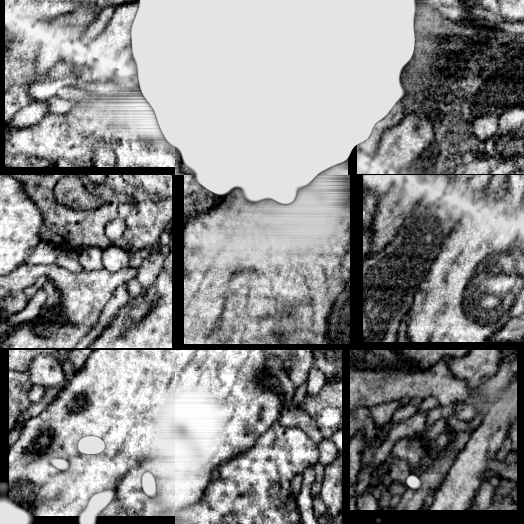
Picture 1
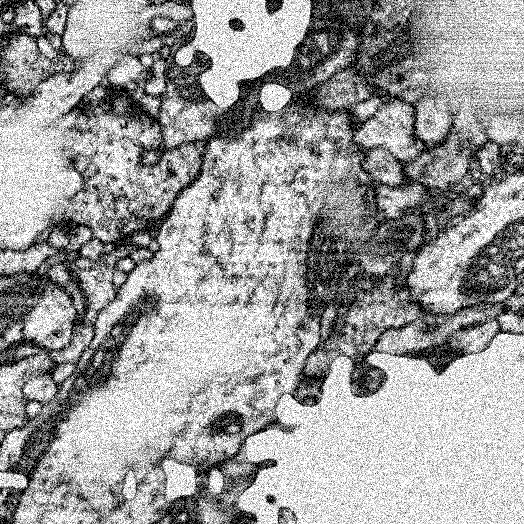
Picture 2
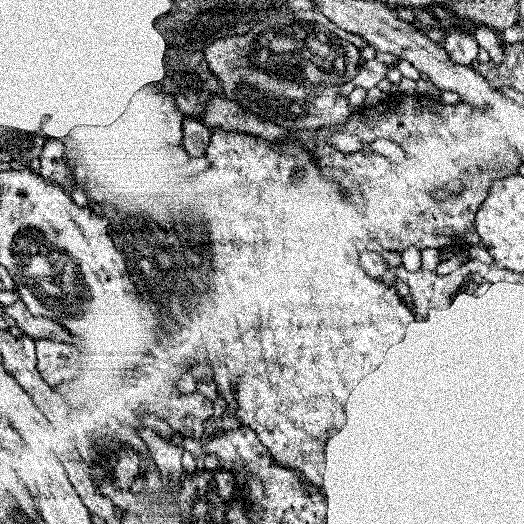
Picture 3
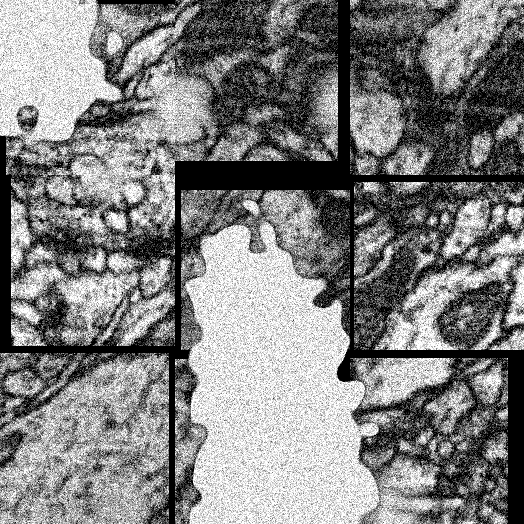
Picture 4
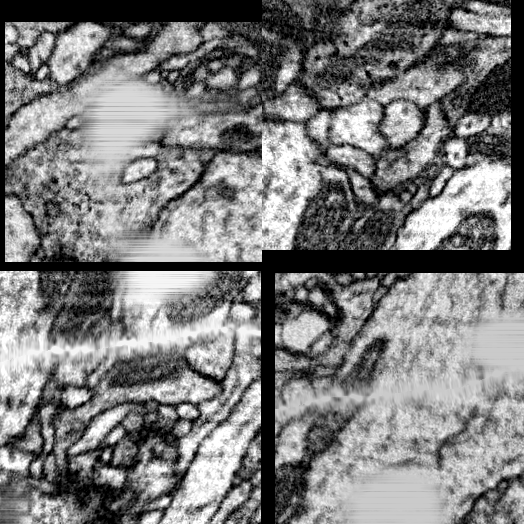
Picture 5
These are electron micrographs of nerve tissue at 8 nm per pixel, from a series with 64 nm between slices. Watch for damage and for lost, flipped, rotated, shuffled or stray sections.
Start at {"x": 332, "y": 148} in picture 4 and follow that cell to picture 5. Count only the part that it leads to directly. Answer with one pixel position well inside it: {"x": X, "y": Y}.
{"x": 317, "y": 127}

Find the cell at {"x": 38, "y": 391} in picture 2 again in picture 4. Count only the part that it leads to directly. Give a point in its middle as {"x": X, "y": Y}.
{"x": 23, "y": 382}

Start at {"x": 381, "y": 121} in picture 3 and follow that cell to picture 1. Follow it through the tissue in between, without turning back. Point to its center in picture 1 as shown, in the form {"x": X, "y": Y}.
{"x": 149, "y": 185}

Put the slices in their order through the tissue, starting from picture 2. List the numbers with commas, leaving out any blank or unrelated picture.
2, 5, 3, 1, 4

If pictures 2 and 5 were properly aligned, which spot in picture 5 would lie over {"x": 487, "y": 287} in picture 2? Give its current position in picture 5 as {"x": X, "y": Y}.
{"x": 201, "y": 301}

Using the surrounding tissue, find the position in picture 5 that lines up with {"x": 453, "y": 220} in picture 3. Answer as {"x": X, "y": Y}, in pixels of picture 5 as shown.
{"x": 56, "y": 239}

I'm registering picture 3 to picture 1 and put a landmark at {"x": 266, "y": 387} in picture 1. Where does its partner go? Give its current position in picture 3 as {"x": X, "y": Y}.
{"x": 253, "y": 388}

